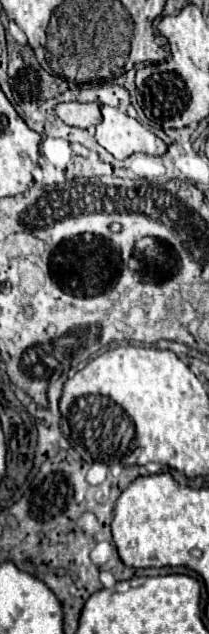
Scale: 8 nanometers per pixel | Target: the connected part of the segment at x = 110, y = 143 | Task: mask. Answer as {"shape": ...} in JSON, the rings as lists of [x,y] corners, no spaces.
{"shape":[[[102,105],[102,123],[96,125],[96,141],[116,159],[126,159],[138,151],[148,155],[166,153],[162,139],[142,127],[134,117],[106,105]]]}

